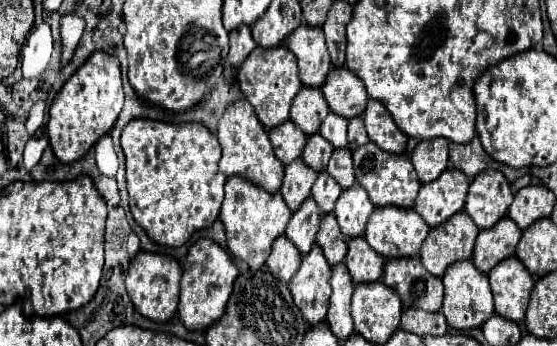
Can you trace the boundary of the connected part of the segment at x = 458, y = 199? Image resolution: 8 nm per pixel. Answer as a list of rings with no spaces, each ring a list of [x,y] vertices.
[[[446,169],[436,181],[424,183],[418,191],[414,211],[430,225],[438,227],[464,207],[468,179],[458,169]]]

